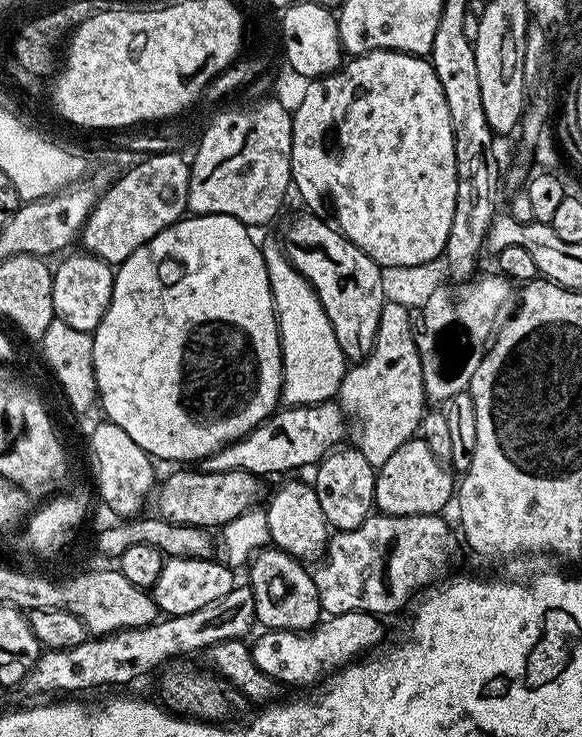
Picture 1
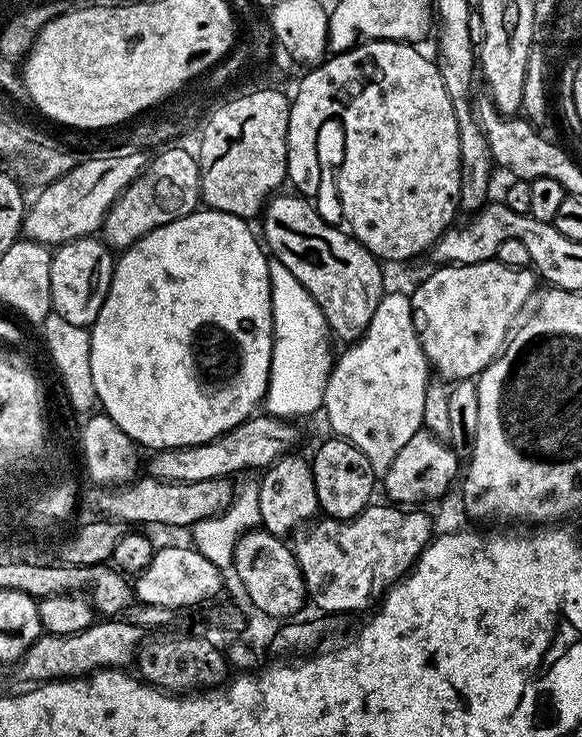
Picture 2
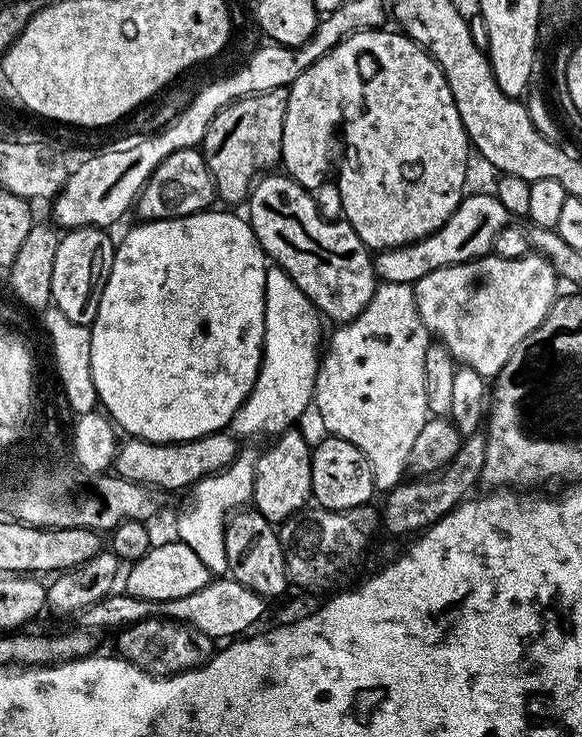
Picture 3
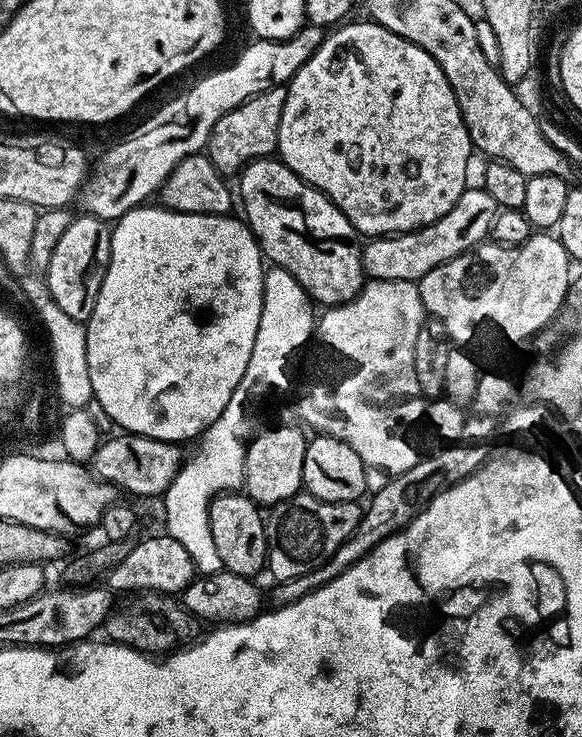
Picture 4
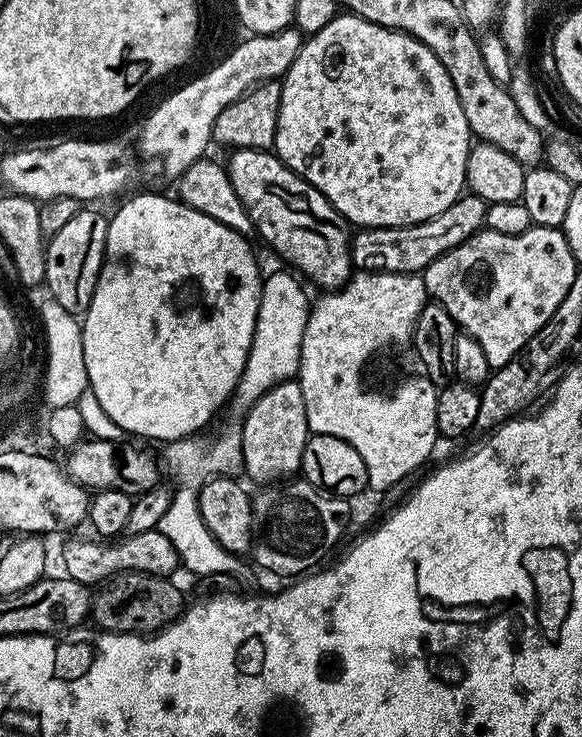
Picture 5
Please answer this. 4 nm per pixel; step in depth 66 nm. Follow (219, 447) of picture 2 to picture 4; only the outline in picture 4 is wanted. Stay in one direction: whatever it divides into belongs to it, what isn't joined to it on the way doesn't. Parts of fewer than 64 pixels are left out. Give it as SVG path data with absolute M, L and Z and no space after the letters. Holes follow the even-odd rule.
M119 434L103 441L91 458L90 468L100 479L112 484L121 493L129 492L132 496L163 497L170 482L184 465L186 452L179 443L170 440L155 440L149 436Z

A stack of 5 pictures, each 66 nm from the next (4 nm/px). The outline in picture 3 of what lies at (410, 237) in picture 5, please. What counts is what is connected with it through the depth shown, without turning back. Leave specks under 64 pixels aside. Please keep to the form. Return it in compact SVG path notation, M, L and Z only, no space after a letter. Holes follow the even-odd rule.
M480 192L477 196L465 195L459 206L446 218L446 222L437 232L422 238L413 244L404 244L400 248L385 248L375 253L372 265L376 271L377 281L385 284L415 285L426 274L434 274L434 270L442 270L446 266L454 266L462 262L477 260L492 252L494 238L503 228L509 227L510 217L506 206L498 202L495 194L488 196Z

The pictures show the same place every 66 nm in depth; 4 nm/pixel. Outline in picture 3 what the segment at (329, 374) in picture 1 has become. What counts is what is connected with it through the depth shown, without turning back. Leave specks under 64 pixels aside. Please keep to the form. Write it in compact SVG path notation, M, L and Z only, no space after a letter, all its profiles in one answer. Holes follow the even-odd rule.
M275 266L269 267L266 274L266 294L264 295L264 359L260 361L260 372L252 387L252 393L236 411L230 425L231 431L237 437L256 436L259 432L279 434L287 432L292 424L304 411L309 411L313 403L312 391L316 385L316 372L322 359L322 340L320 344L320 323L315 306L298 290L298 286L284 271Z

